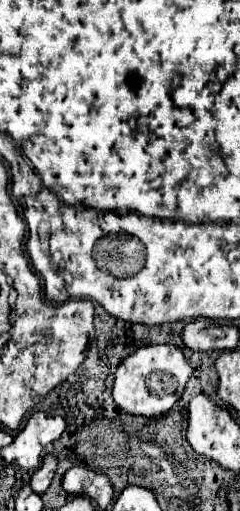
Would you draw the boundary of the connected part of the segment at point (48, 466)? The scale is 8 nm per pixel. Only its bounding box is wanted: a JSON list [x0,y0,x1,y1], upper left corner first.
[30,455,58,495]

